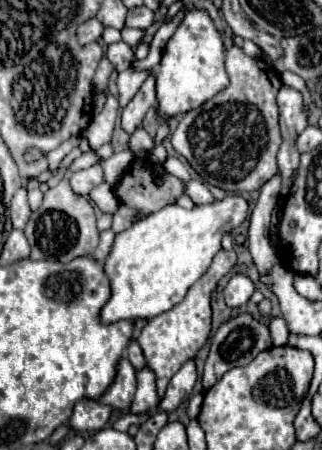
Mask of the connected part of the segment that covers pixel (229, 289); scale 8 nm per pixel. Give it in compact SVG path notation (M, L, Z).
M234 275L224 289L224 299L228 307L240 307L252 297L252 293L254 293L252 281L246 275Z

